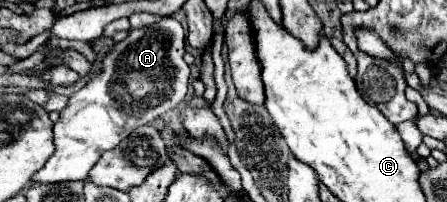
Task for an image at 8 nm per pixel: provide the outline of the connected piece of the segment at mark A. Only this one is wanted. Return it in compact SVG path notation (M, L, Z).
M162 18L160 24L132 30L124 42L118 42L114 50L104 58L102 72L92 78L82 90L78 90L64 110L60 112L60 120L54 124L54 144L56 152L44 164L38 174L34 174L32 184L56 184L56 182L72 182L72 180L86 180L90 168L98 162L104 150L116 148L124 138L128 138L138 126L154 122L164 112L176 108L188 90L190 68L182 60L184 54L184 28L174 18Z

